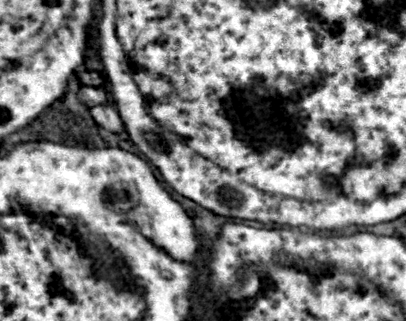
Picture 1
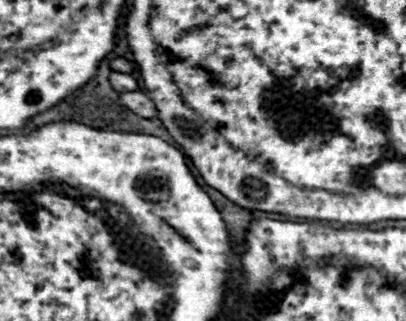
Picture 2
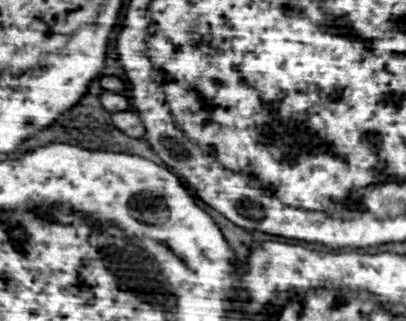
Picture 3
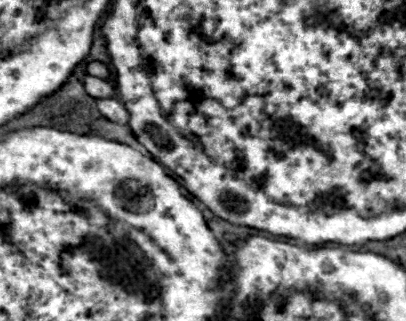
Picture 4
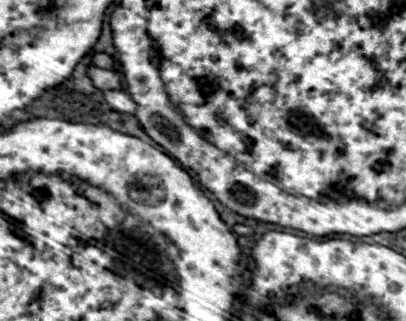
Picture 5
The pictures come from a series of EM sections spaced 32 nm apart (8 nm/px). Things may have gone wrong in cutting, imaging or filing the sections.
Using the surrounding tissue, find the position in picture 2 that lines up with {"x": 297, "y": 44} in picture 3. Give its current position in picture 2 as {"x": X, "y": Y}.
{"x": 310, "y": 23}

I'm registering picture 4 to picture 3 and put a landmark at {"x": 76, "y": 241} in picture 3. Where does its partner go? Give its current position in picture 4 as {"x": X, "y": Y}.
{"x": 60, "y": 227}

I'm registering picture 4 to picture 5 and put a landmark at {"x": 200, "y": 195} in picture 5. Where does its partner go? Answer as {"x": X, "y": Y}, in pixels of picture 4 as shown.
{"x": 188, "y": 203}

